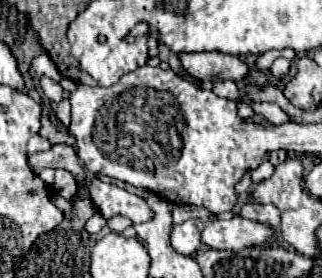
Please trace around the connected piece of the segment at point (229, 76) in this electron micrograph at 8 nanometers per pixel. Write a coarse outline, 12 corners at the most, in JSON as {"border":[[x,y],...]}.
{"border":[[180,54],[196,80],[242,82],[250,66],[238,56]]}

